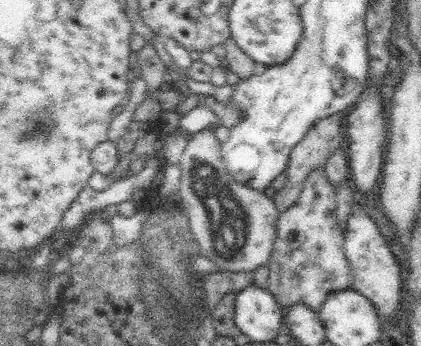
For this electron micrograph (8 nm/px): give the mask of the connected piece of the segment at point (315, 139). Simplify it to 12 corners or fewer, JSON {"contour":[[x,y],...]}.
{"contour":[[336,115],[317,121],[291,149],[278,212],[296,205],[308,174],[345,144]]}

